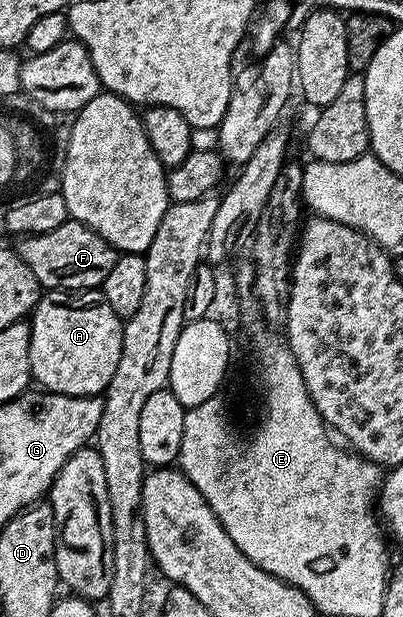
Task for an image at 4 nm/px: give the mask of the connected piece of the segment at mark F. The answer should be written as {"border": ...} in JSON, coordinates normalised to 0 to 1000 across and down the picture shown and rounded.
{"border":[[[174,355],[132,374],[112,374],[112,381],[60,384],[45,394],[42,408],[62,420],[62,433],[92,446],[92,459],[117,472],[196,475],[203,468],[246,468],[298,415],[241,374]]]}

